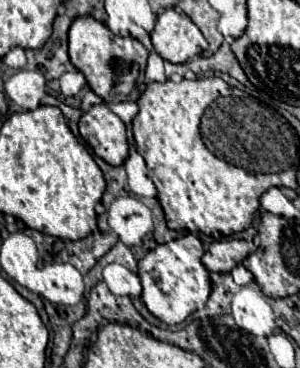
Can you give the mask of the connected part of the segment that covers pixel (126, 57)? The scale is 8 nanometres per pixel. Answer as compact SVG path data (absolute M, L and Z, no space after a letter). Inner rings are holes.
M78 17L70 27L70 59L76 69L86 75L88 85L96 95L100 95L106 103L124 101L130 97L130 91L137 83L145 83L146 57L148 49L132 39L132 37L118 37L114 35L104 23L92 17ZM122 91L128 91L126 95Z

